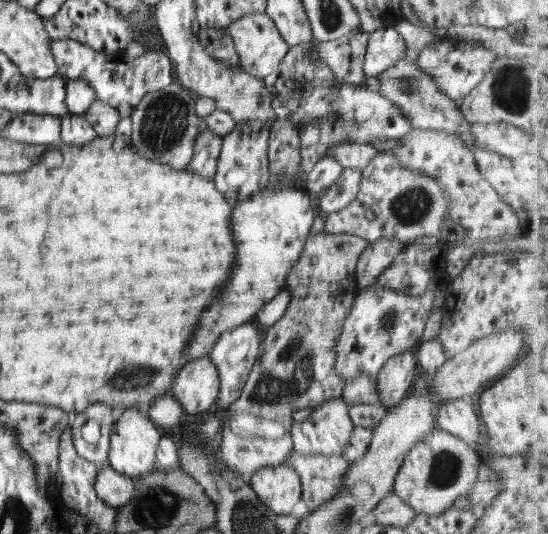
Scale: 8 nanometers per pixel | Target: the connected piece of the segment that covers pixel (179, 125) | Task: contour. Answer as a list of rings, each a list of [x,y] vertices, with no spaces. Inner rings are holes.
[[[177,80],[167,88],[148,92],[130,114],[132,143],[137,152],[175,170],[187,169],[193,156],[194,140],[203,128],[203,122],[196,113],[196,99],[197,96]]]

